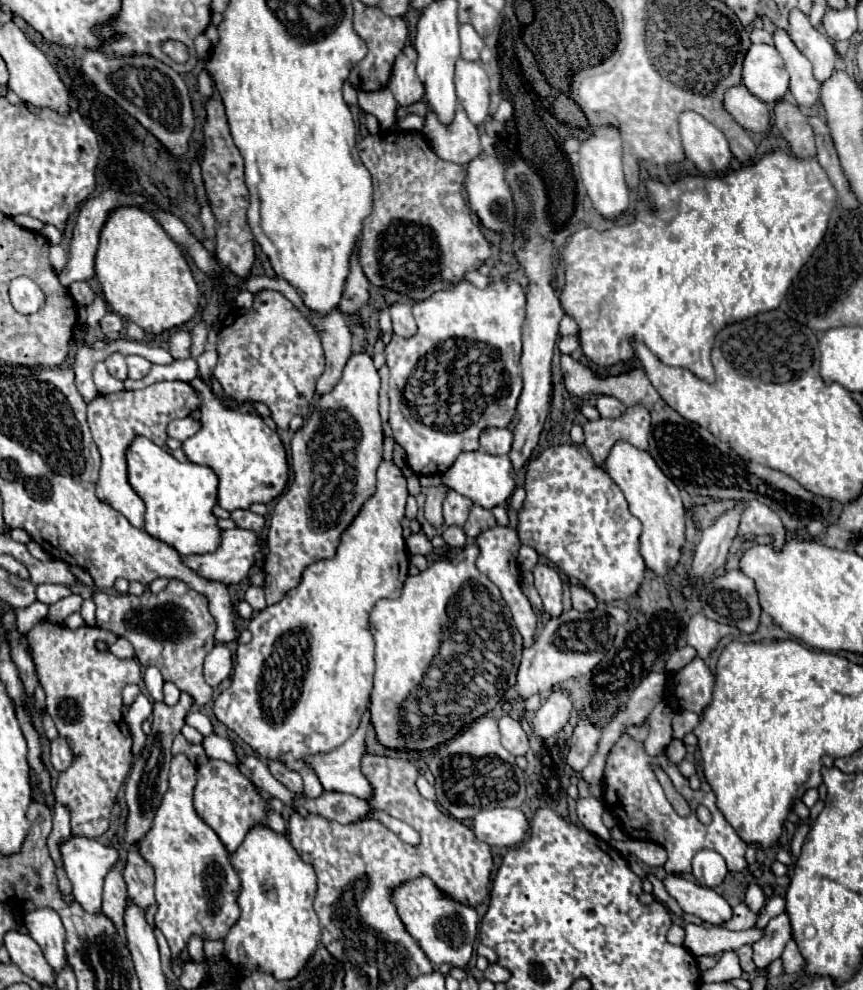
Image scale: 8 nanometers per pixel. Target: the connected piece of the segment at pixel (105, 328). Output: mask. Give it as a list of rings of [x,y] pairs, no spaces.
[[[107,312],[103,318],[101,318],[101,332],[103,334],[109,334],[109,332],[119,332],[119,330],[123,330],[123,318],[119,316],[119,314],[115,314],[115,312]]]

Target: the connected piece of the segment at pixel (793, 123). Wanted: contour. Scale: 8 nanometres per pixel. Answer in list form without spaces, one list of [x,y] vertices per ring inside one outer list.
[[[785,100],[773,106],[773,120],[781,136],[787,140],[795,158],[813,158],[815,156],[815,138],[809,124],[809,118],[801,112],[799,106]]]

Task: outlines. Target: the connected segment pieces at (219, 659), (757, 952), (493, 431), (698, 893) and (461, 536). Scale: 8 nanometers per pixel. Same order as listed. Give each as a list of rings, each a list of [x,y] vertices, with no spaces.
[[[217,644],[205,658],[205,682],[209,686],[221,684],[231,676],[233,670],[233,654],[225,644]]]
[[[779,914],[769,920],[765,934],[753,944],[753,962],[757,968],[767,968],[771,962],[781,958],[785,944],[791,940],[791,924],[787,914]]]
[[[487,428],[481,434],[481,448],[489,454],[507,454],[511,450],[513,434],[507,428]]]
[[[667,876],[663,880],[667,892],[677,900],[677,904],[681,906],[683,912],[687,914],[695,914],[697,918],[701,918],[707,924],[723,924],[727,920],[731,920],[733,910],[729,906],[729,902],[719,896],[713,888],[705,888],[699,886],[695,882],[689,882],[681,876]]]
[[[449,526],[443,530],[443,540],[447,542],[447,546],[451,548],[465,548],[467,544],[467,536],[459,526]]]

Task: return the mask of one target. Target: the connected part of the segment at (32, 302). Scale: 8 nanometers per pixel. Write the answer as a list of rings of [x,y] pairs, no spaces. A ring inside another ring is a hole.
[[[25,276],[11,280],[9,294],[11,294],[13,308],[21,314],[33,314],[45,304],[45,294],[39,290],[39,286],[33,280]]]

